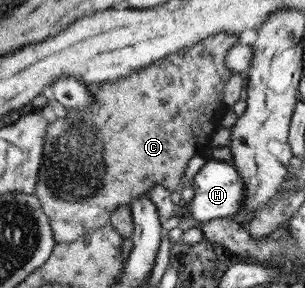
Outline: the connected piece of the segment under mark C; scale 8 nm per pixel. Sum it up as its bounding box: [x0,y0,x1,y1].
[33,33,237,244]

